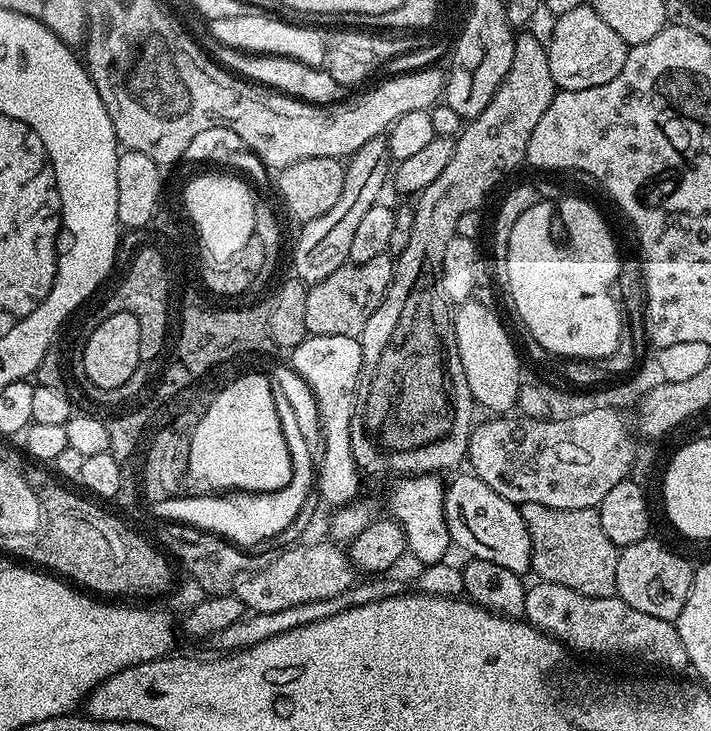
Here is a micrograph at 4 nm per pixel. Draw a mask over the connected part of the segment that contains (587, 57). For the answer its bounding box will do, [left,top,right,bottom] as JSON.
[546,2,629,92]

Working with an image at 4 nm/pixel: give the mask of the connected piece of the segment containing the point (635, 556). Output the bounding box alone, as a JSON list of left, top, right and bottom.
[616,538,693,622]

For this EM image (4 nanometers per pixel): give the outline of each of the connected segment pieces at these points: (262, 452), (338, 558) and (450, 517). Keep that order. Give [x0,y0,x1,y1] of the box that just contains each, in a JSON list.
[[192,377,291,493],[234,542,358,614],[444,474,531,574]]

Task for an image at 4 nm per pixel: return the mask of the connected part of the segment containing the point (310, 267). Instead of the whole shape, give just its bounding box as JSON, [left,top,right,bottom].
[292,137,390,286]

